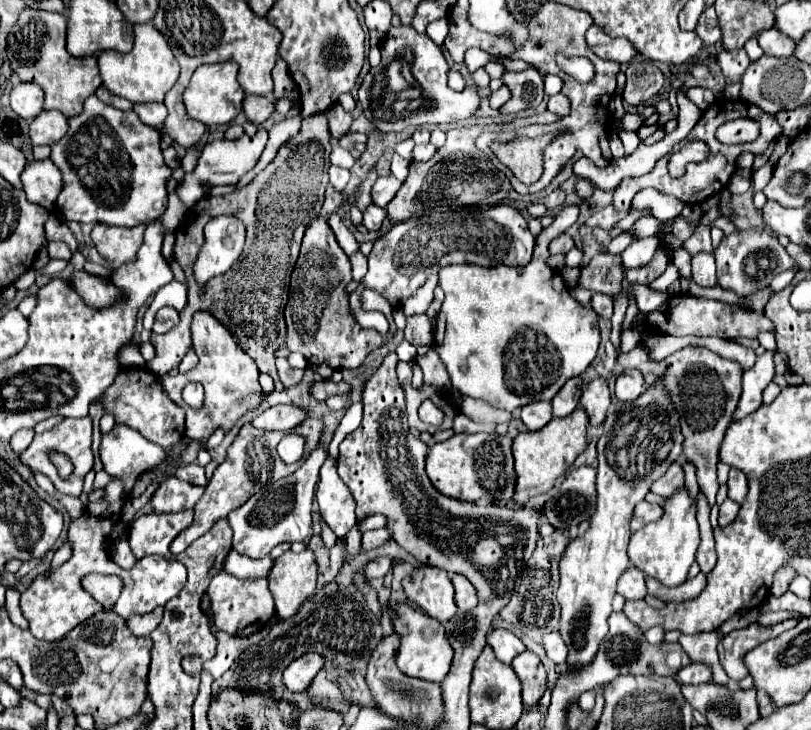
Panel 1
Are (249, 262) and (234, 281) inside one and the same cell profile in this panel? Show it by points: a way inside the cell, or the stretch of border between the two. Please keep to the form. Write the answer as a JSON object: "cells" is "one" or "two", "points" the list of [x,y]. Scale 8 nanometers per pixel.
{"cells":"one","points":[[242,270]]}

